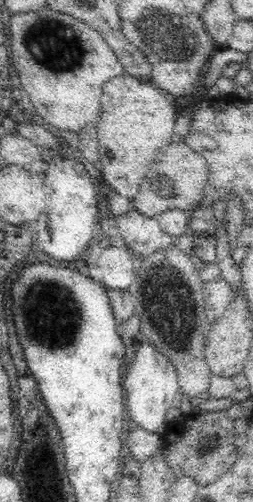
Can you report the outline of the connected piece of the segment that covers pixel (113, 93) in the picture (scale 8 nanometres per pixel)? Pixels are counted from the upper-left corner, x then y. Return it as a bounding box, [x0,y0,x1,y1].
[98,74,178,200]

